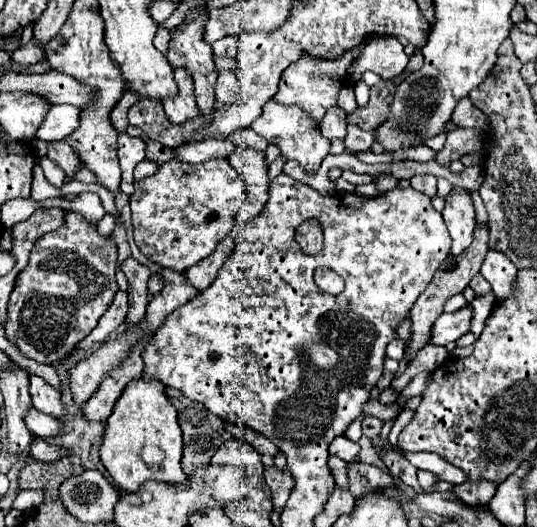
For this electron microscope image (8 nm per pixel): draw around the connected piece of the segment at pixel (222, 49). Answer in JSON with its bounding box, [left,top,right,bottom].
[212,36,238,58]

